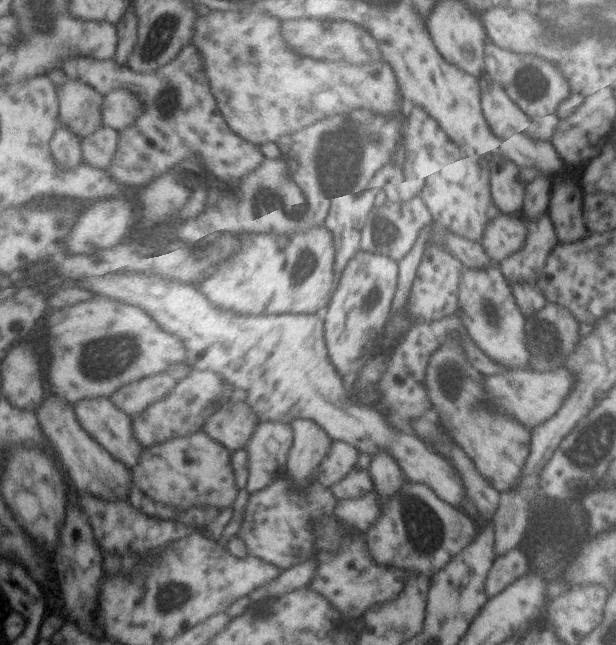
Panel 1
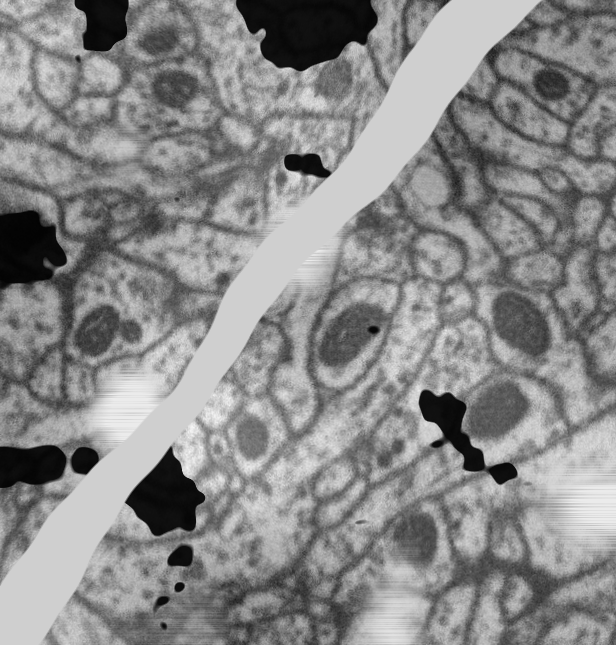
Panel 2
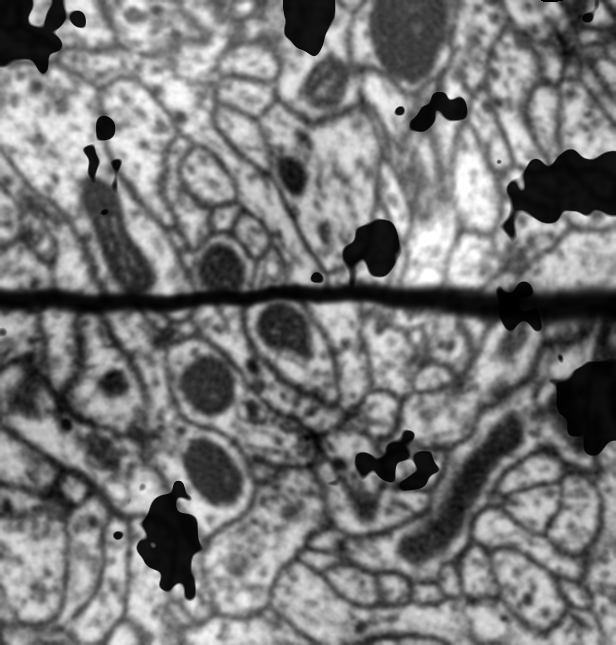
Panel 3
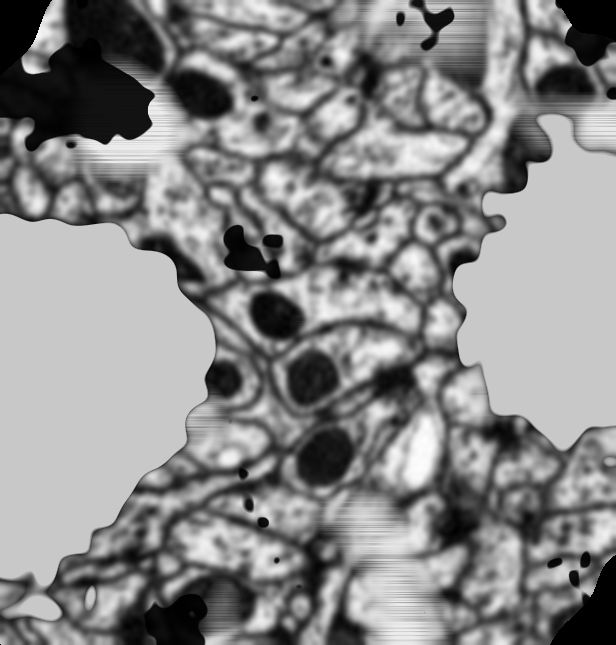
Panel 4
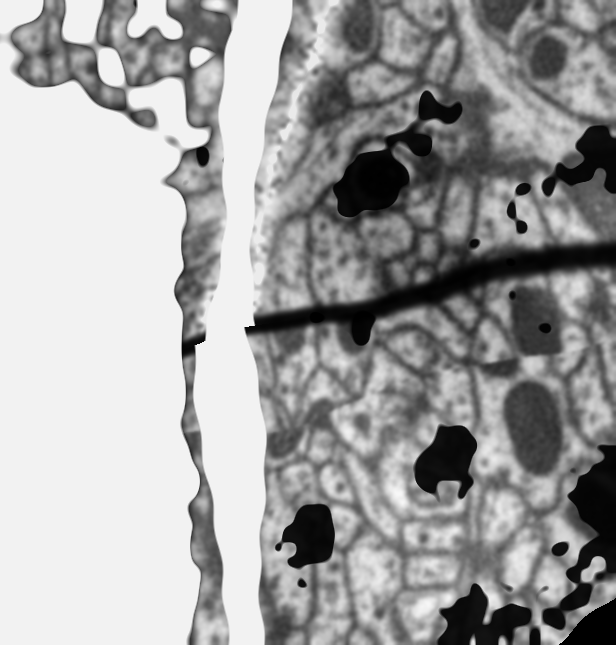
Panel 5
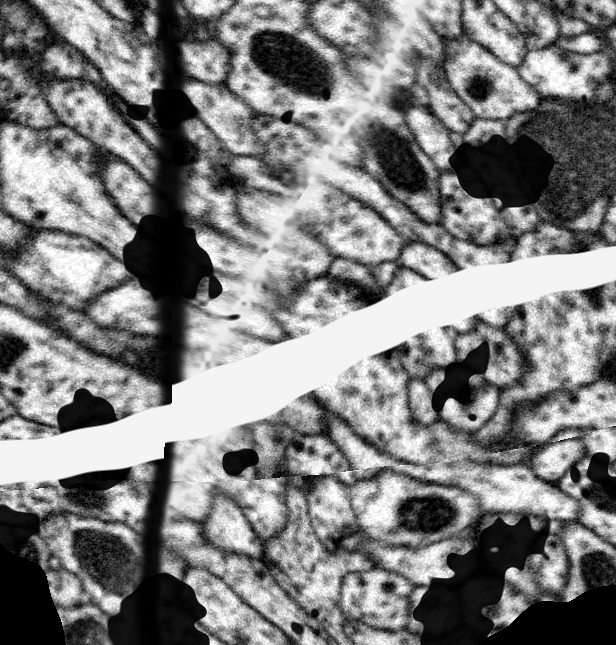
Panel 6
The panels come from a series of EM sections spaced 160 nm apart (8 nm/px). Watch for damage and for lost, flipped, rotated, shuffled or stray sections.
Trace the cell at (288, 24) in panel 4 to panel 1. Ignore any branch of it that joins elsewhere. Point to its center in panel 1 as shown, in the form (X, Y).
(121, 107)

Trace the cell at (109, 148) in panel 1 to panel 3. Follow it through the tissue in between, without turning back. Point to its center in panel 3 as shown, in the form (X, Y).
(481, 116)

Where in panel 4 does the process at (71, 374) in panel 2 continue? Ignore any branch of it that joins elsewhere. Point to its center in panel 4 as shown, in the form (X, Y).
(73, 204)

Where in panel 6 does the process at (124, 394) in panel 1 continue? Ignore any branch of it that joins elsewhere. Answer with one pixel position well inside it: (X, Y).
(124, 55)

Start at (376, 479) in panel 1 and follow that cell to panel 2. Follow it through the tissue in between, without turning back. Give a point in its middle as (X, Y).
(460, 360)

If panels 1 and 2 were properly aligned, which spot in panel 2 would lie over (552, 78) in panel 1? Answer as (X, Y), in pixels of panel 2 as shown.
(577, 83)

